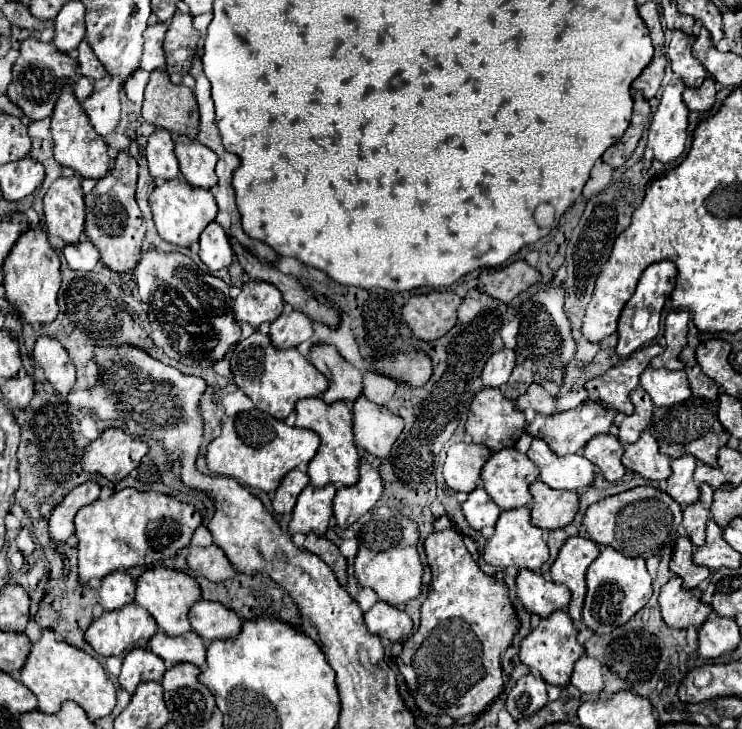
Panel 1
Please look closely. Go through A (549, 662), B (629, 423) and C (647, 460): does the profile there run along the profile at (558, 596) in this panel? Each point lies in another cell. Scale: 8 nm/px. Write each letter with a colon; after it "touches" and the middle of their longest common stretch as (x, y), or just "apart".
A: touches (553, 612)
B: apart
C: apart

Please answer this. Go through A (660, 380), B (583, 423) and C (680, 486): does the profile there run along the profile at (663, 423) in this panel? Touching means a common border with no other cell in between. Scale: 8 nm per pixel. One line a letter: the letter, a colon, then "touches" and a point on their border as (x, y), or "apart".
A: touches (674, 403)
B: apart
C: touches (683, 456)

